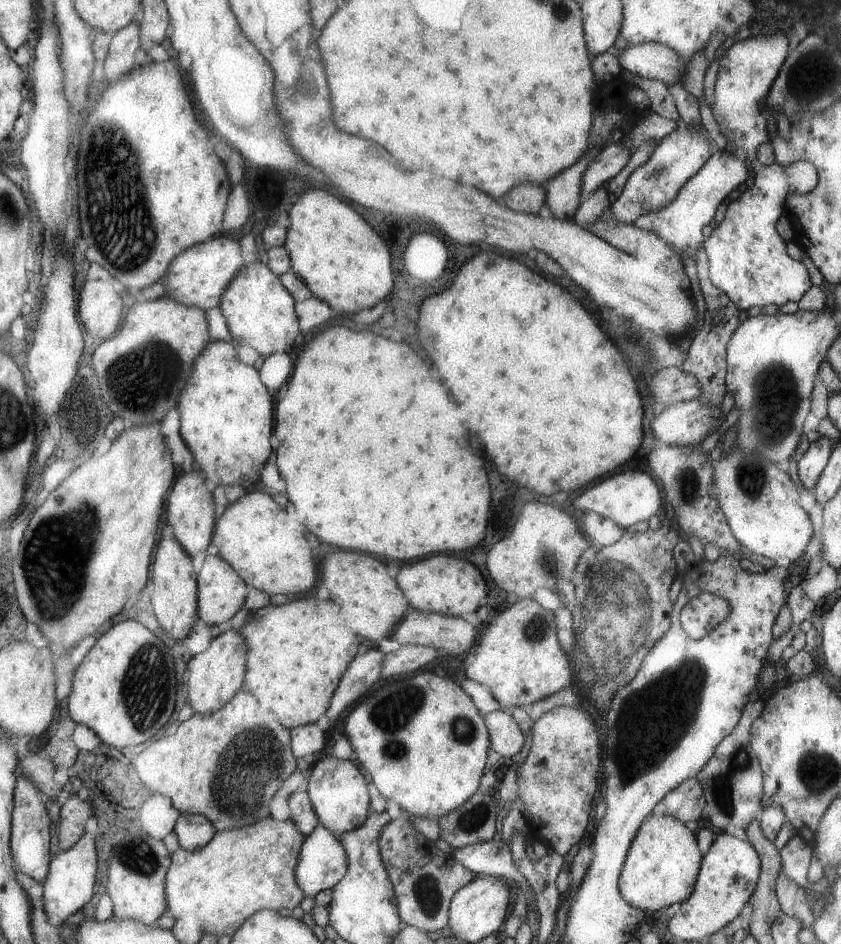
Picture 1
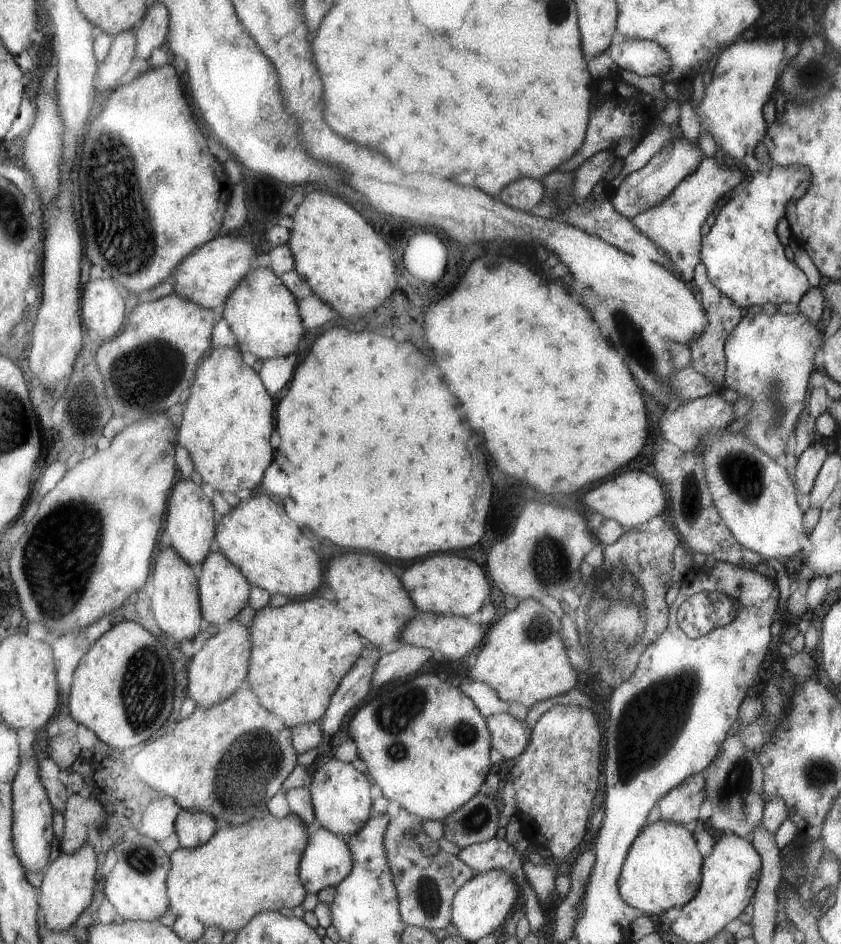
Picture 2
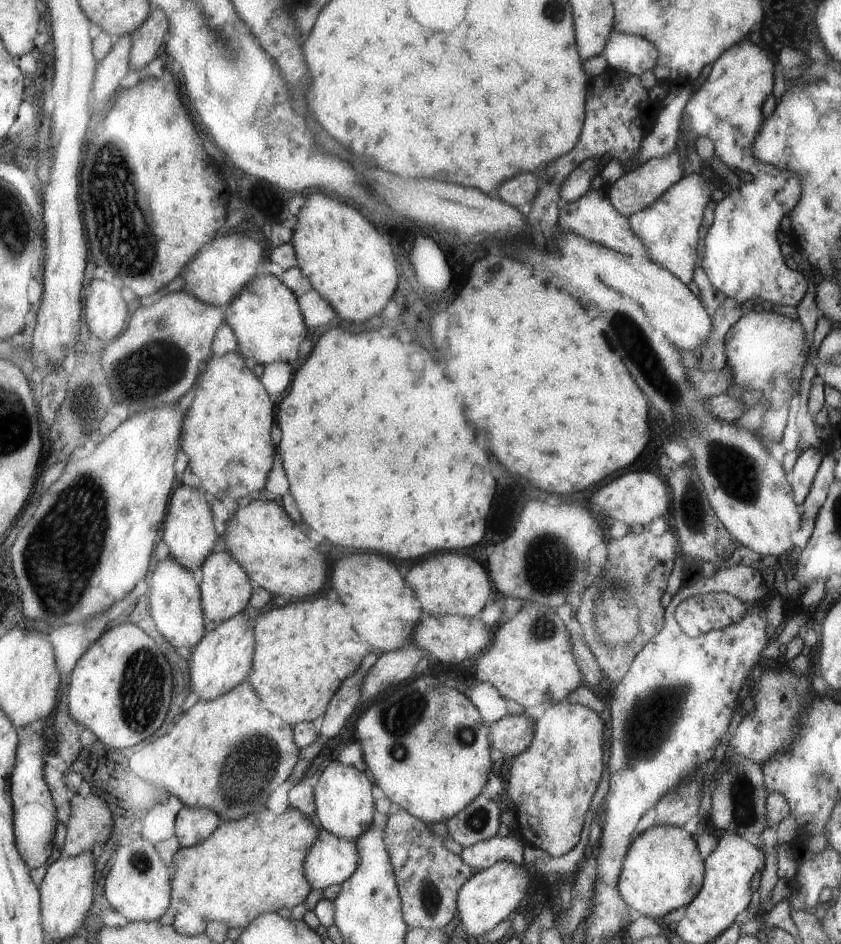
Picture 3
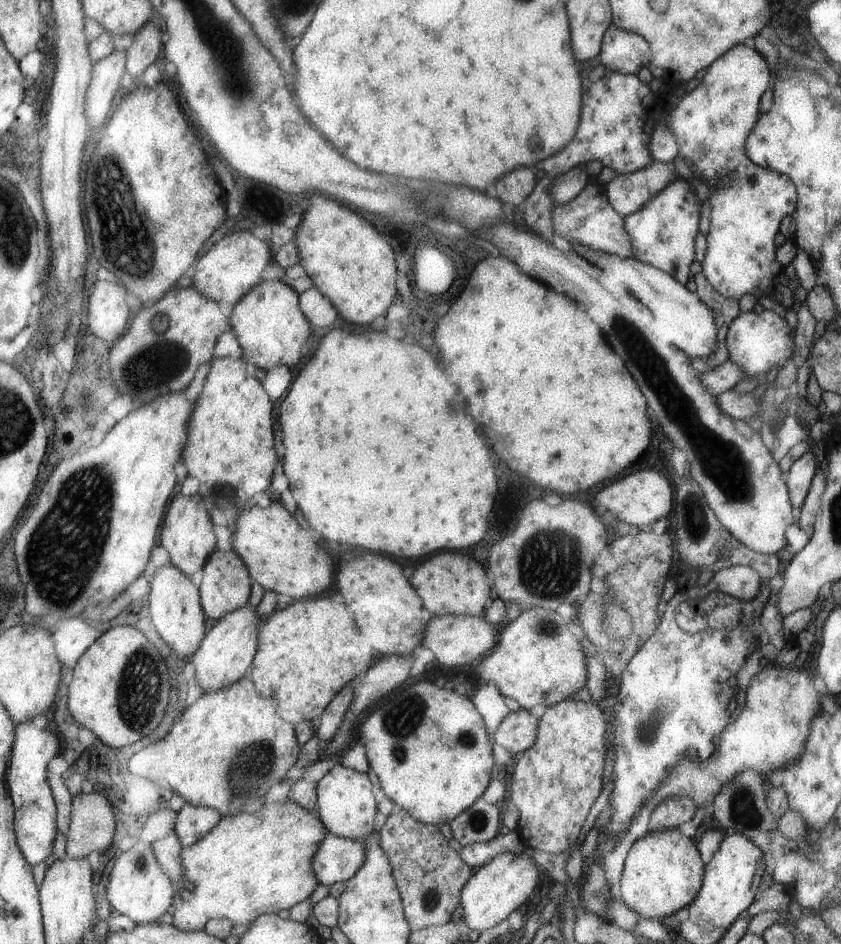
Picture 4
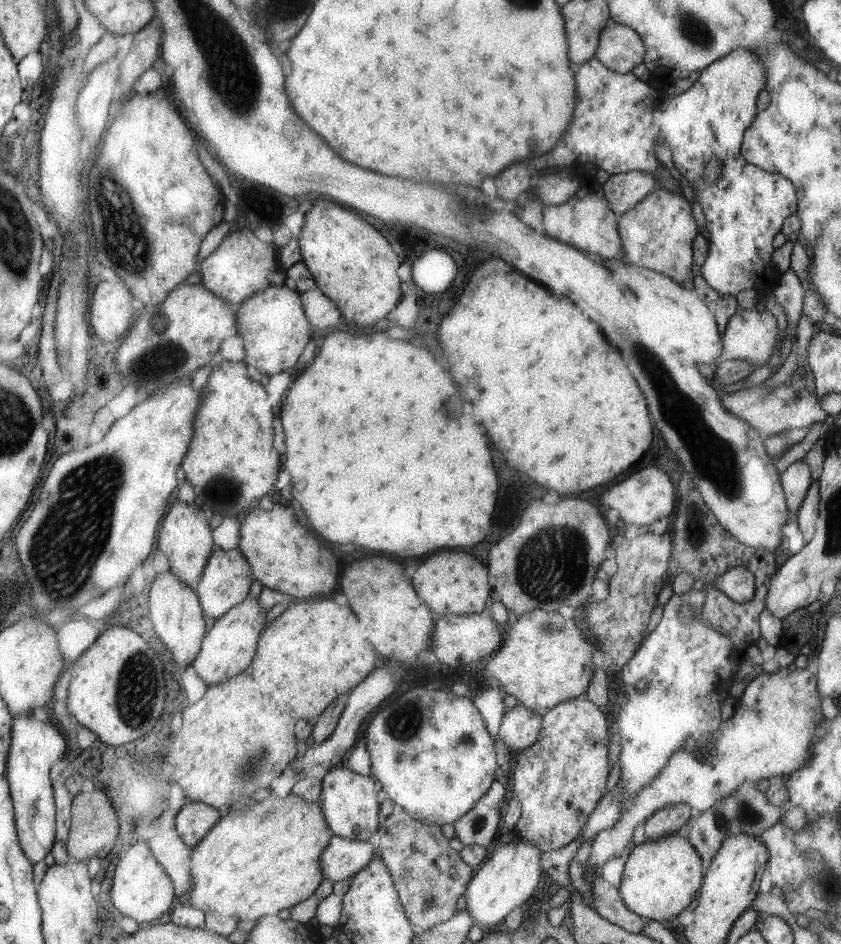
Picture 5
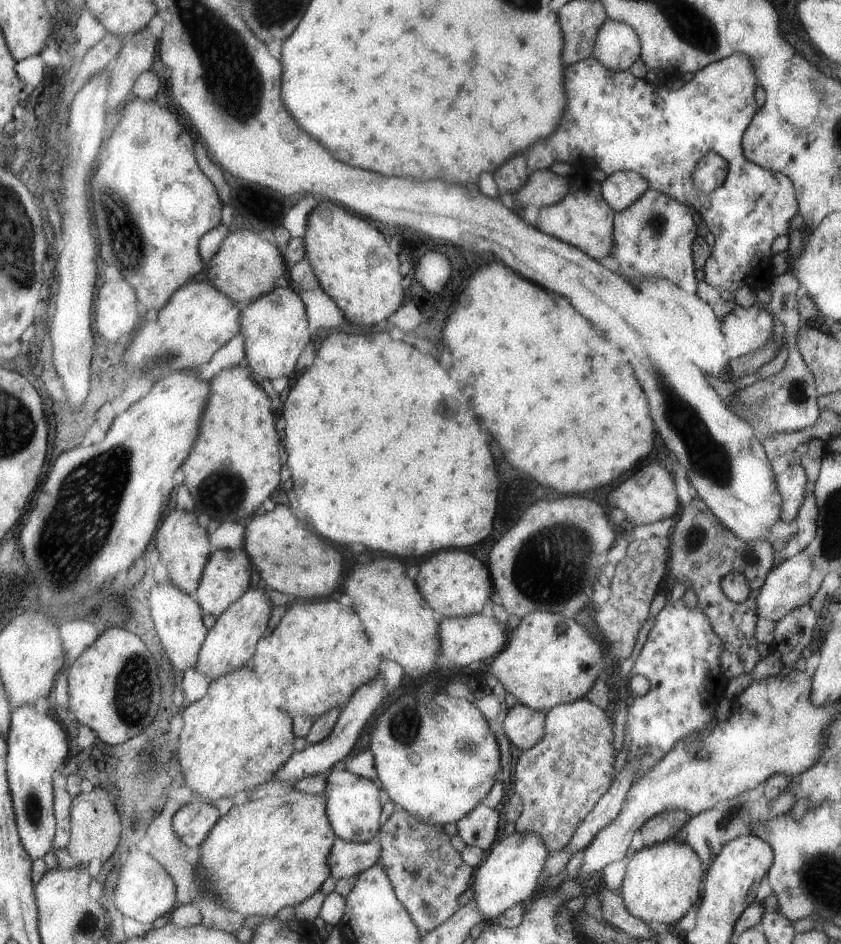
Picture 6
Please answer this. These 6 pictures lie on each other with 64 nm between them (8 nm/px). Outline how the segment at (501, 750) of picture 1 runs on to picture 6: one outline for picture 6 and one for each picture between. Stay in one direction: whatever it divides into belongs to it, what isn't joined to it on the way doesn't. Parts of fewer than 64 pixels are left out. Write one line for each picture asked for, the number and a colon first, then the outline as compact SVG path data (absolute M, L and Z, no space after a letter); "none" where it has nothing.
2: M497 714L487 718L487 722L493 734L493 748L501 752L505 760L517 760L517 756L523 756L527 752L533 730L525 722L517 720L511 714Z
3: M505 716L503 720L489 726L493 730L493 746L503 750L509 758L525 754L537 734L537 720L531 716Z
4: M529 710L511 712L503 724L495 730L493 740L509 750L513 756L521 756L523 752L531 750L539 740L539 726L541 720L537 720Z
5: M517 706L507 712L501 728L501 740L515 752L531 750L543 734L543 716L527 706Z
6: M523 704L509 708L507 720L503 722L505 734L519 750L531 750L547 736L547 716L549 712L541 712Z

